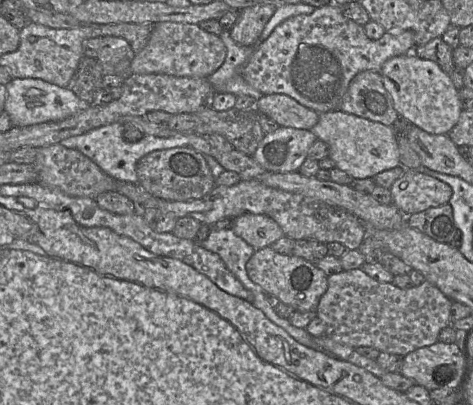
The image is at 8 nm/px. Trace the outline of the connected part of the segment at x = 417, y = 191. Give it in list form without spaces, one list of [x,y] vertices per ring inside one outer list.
[[[406,169],[391,186],[393,204],[405,215],[439,207],[449,202],[451,187],[416,169]]]

